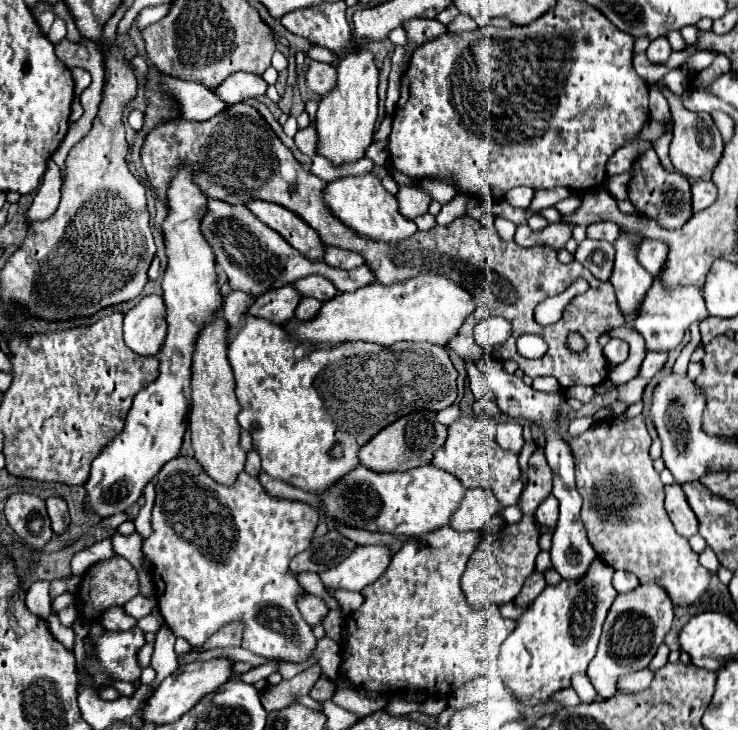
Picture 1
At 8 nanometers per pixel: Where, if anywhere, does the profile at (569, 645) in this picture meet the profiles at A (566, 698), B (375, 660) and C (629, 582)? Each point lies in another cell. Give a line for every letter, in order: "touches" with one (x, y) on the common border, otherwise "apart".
A: touches (559, 690)
B: touches (507, 637)
C: touches (612, 584)

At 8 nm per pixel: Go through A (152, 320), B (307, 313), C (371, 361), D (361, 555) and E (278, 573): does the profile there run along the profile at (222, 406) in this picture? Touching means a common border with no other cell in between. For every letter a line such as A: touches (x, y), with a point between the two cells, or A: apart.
A: apart
B: apart
C: touches (234, 385)
D: apart
E: touches (214, 478)

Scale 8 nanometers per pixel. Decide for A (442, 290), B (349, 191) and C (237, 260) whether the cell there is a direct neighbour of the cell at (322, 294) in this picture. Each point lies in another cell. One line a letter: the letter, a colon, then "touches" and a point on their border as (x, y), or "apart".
A: touches (330, 298)
B: apart
C: touches (319, 274)

